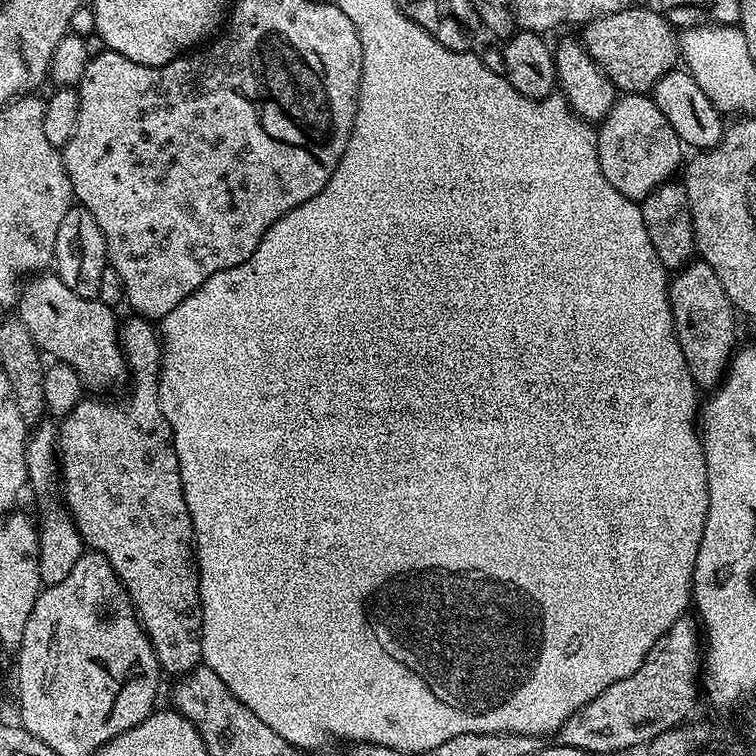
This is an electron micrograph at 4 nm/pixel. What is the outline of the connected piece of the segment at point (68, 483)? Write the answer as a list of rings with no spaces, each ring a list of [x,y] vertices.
[[[132,318],[132,321],[127,325],[126,323],[122,328],[122,347],[124,349],[124,355],[128,361],[128,367],[130,369],[130,381],[132,380],[132,389],[128,392],[128,397],[125,400],[88,400],[88,398],[81,398],[76,403],[74,408],[66,413],[58,424],[58,472],[62,477],[62,488],[64,484],[64,500],[68,512],[72,515],[72,520],[76,524],[76,529],[79,530],[80,536],[84,539],[85,545],[91,551],[100,552],[110,562],[110,566],[118,574],[118,578],[124,584],[124,588],[128,592],[129,598],[132,600],[133,606],[136,607],[136,617],[140,619],[140,625],[144,627],[144,633],[148,636],[148,641],[152,643],[152,649],[154,654],[158,658],[161,669],[165,673],[168,672],[172,675],[172,678],[179,678],[187,673],[193,672],[202,664],[202,642],[200,641],[200,631],[202,630],[202,610],[200,609],[200,573],[196,566],[196,546],[194,543],[194,537],[192,535],[192,519],[190,518],[190,510],[186,506],[186,498],[184,497],[184,491],[182,490],[182,478],[180,477],[180,467],[178,466],[178,458],[176,457],[176,451],[172,445],[172,431],[170,430],[170,422],[166,422],[166,414],[162,414],[162,406],[160,405],[160,399],[158,398],[158,386],[160,385],[160,358],[162,355],[162,341],[157,328],[157,325],[153,321],[147,318]]]

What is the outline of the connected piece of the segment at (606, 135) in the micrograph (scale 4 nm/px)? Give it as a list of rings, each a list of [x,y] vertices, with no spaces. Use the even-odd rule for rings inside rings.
[[[624,94],[615,101],[608,115],[599,121],[596,134],[598,162],[606,182],[626,198],[637,202],[651,194],[659,184],[669,183],[681,167],[682,145],[678,134],[662,118],[662,110],[648,94]]]

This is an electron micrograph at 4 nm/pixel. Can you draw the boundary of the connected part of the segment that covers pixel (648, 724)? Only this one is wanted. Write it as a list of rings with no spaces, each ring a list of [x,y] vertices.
[[[685,614],[683,616],[679,616],[677,620],[674,622],[674,626],[670,626],[670,630],[666,630],[666,634],[662,634],[662,638],[658,638],[658,642],[654,642],[654,646],[648,651],[646,654],[646,658],[642,662],[642,666],[638,666],[638,670],[634,670],[634,674],[630,674],[630,678],[622,678],[622,682],[614,682],[614,686],[606,686],[606,690],[602,690],[602,694],[598,694],[598,698],[594,698],[589,702],[586,706],[582,706],[578,710],[574,710],[574,714],[570,714],[570,718],[566,718],[566,722],[561,726],[559,733],[558,733],[558,740],[559,743],[565,744],[566,746],[574,746],[578,750],[586,750],[590,754],[596,754],[596,752],[624,752],[627,748],[636,748],[639,746],[647,746],[649,742],[651,742],[654,738],[658,738],[658,734],[662,734],[663,732],[669,732],[672,728],[679,728],[681,725],[685,723],[684,720],[687,718],[688,715],[692,712],[692,707],[696,704],[696,684],[698,688],[698,681],[701,679],[702,676],[702,632],[701,629],[698,627],[697,621],[693,619],[691,615]]]

